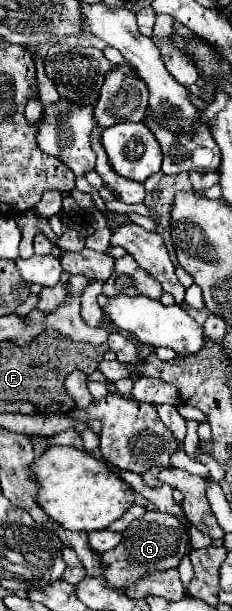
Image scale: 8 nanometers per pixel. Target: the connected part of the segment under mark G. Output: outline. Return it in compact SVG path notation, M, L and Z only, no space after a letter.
M146 511L140 519L130 523L130 527L122 533L122 541L114 549L102 553L106 585L114 591L126 591L142 577L178 567L186 555L188 539L188 527L178 517L162 511Z

